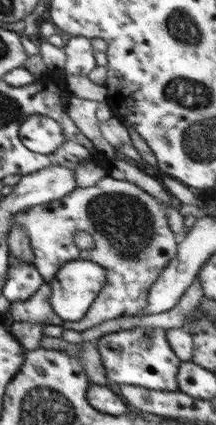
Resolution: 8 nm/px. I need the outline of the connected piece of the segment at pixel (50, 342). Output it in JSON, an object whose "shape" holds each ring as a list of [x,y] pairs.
{"shape":[[[43,335],[40,345],[45,349],[57,349],[65,354],[77,357],[89,382],[98,385],[110,385],[106,370],[102,364],[97,346],[90,341],[71,343],[61,337]]]}

